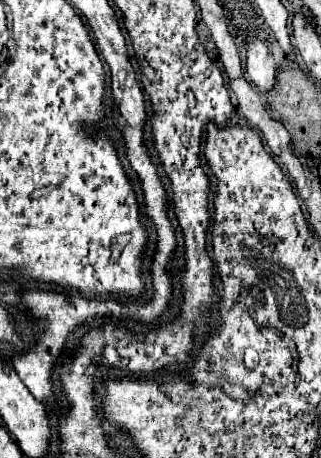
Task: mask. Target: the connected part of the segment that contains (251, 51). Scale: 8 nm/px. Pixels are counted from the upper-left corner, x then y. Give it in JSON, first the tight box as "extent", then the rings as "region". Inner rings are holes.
{"extent":[246,41,276,93],"region":[[[254,41],[248,45],[246,71],[252,83],[264,93],[276,85],[276,65],[272,59],[272,53],[262,41]]]}

